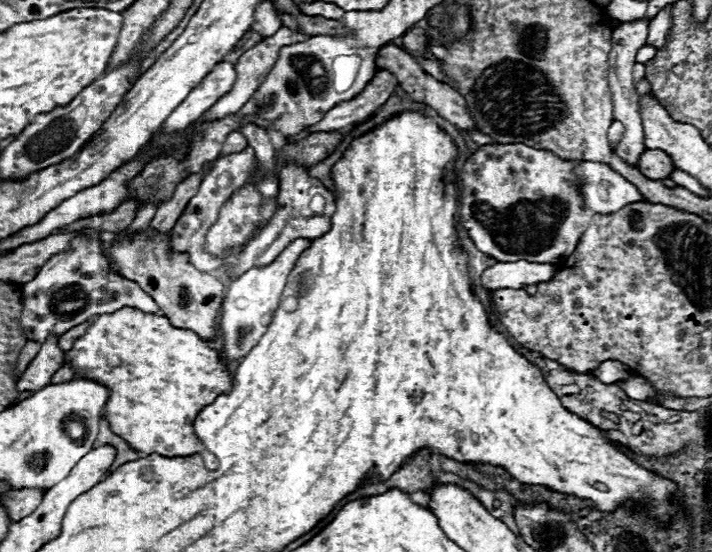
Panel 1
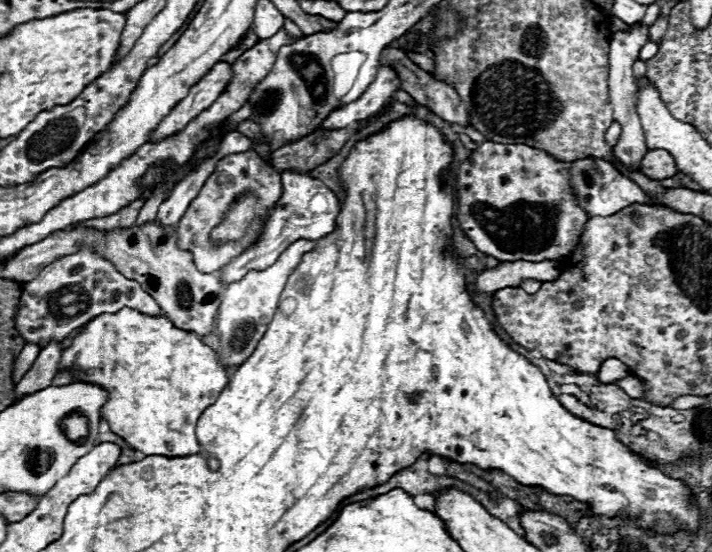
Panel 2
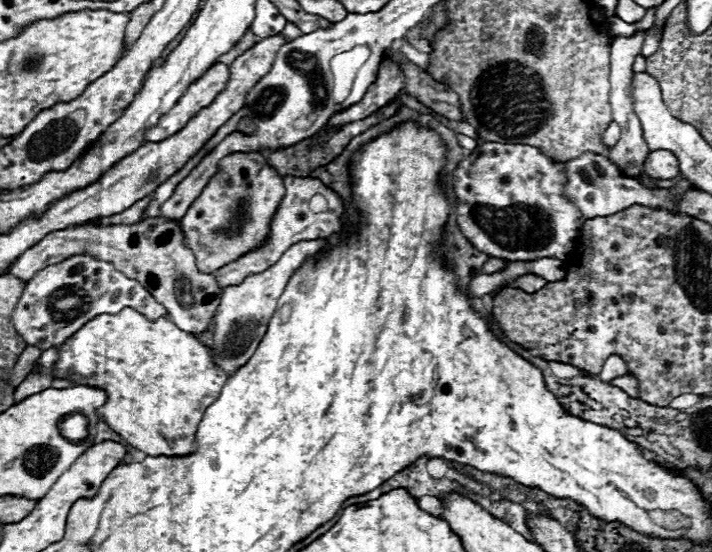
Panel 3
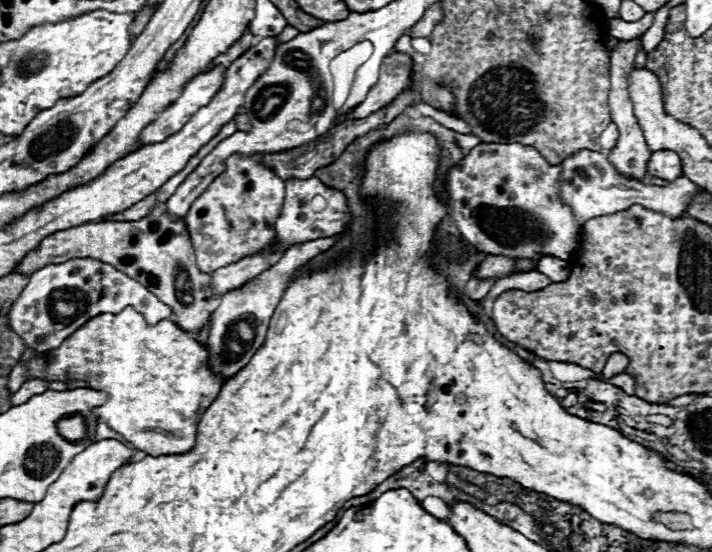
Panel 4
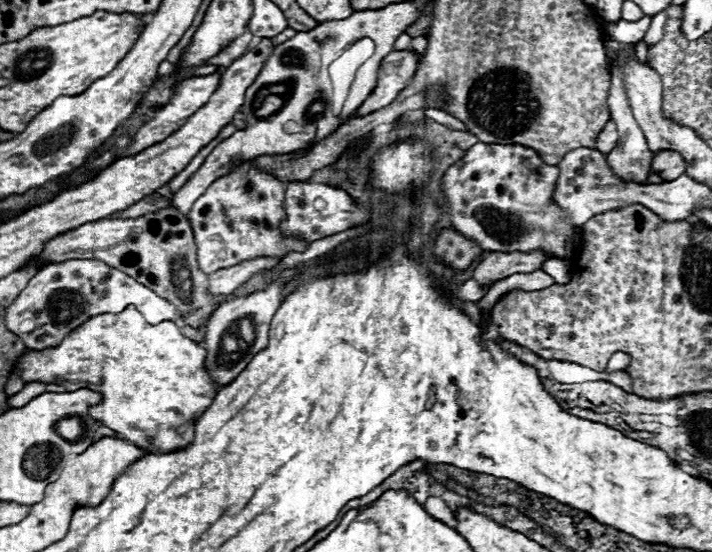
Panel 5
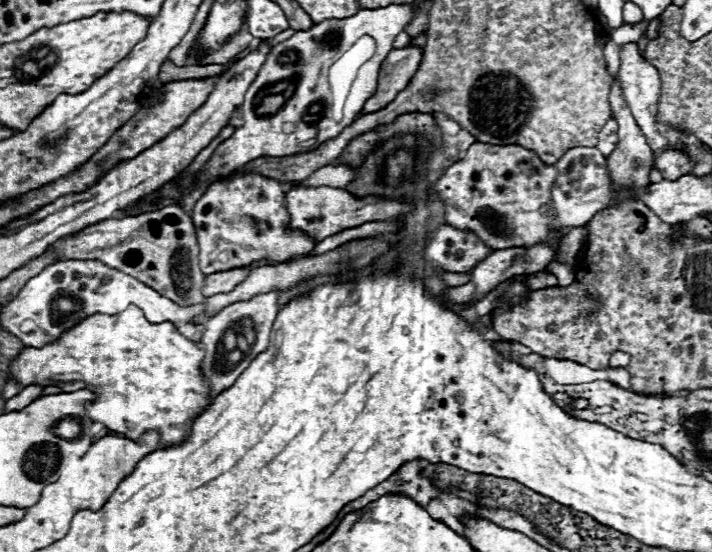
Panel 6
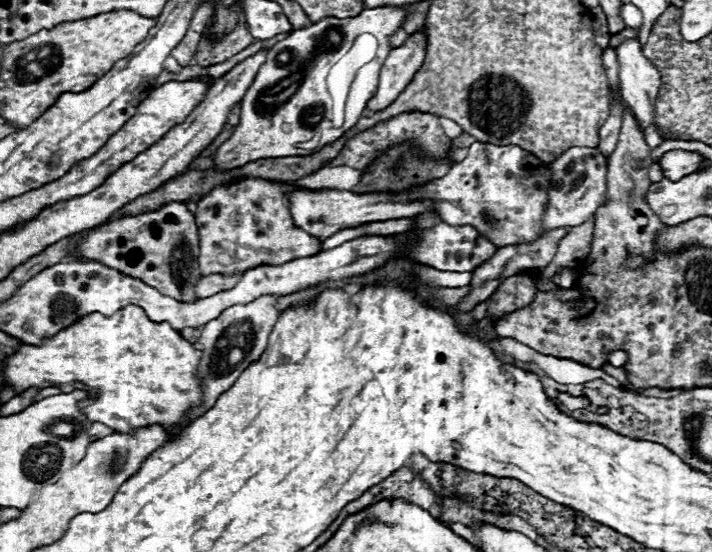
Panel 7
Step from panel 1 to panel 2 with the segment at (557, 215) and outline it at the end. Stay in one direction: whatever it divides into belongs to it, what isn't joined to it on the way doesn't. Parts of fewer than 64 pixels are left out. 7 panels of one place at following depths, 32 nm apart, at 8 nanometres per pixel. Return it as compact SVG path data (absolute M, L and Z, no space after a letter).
M484 142L480 144L456 170L456 220L460 224L460 228L464 230L464 234L472 240L472 244L484 252L486 256L492 256L492 258L498 258L502 262L516 262L516 260L528 260L528 262L540 262L540 260L564 260L572 254L572 250L578 246L578 240L580 240L580 234L582 234L582 228L586 224L586 220L590 220L590 216L586 216L574 196L570 194L568 190L568 162L558 162L554 160L550 154L538 150L538 148L532 148L532 146L526 146L526 144L496 144L496 142Z

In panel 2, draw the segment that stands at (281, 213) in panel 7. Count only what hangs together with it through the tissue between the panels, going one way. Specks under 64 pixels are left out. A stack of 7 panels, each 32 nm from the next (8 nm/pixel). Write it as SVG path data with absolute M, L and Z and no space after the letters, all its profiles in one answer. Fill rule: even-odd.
M250 150L250 152L238 152L238 154L230 154L230 156L224 156L220 162L218 162L218 168L214 170L214 176L210 176L210 180L206 180L206 184L202 186L202 192L190 202L190 208L186 210L186 216L182 216L182 220L178 222L178 244L180 248L186 248L192 252L194 256L194 264L200 272L216 272L220 270L222 266L226 266L232 258L240 256L248 246L252 246L264 226L266 226L266 220L268 220L268 212L276 206L276 202L280 200L282 196L282 180L280 180L280 174L270 166L266 164L258 152ZM244 192L252 192L256 196L256 202L254 202L254 222L252 222L252 228L250 228L250 234L244 236L242 240L238 242L226 242L222 244L220 248L214 248L212 242L210 242L210 232L214 226L218 226L226 214L226 210L230 208L230 204L234 204L234 200L238 196L242 196Z

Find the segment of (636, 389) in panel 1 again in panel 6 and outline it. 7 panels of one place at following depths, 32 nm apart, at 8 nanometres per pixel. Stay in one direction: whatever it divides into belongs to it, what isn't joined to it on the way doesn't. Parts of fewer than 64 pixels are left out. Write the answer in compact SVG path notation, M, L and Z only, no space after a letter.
M606 368L606 374L610 380L614 380L618 386L630 390L630 374L626 372L626 368Z

